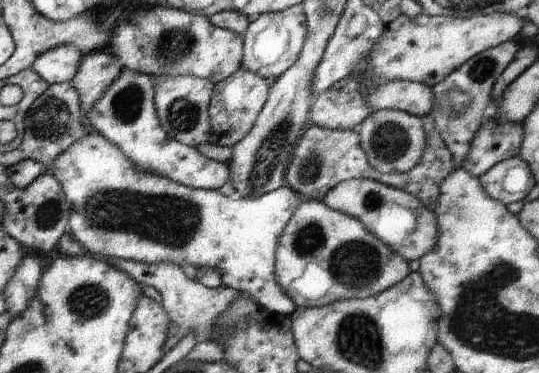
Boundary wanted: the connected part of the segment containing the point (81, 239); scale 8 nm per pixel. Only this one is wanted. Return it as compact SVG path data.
M88 132L84 138L68 146L47 170L62 186L66 200L70 202L68 230L85 253L99 258L118 257L142 264L172 262L194 268L212 268L220 274L222 286L240 290L256 299L264 308L278 314L290 316L297 309L298 299L288 298L278 286L274 276L274 262L278 240L298 204L305 196L284 186L260 196L260 198L228 198L217 190L195 189L178 184L158 174L142 172L134 167L118 146L108 142L98 132Z

